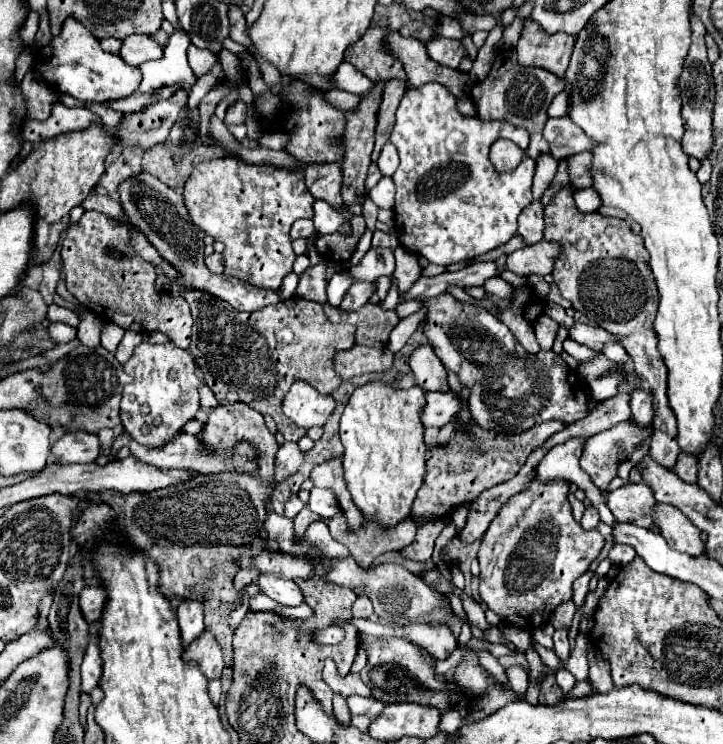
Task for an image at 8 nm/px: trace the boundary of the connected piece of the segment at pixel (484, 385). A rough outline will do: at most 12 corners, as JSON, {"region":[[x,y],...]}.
{"region":[[425,299],[423,333],[481,429],[587,417],[557,353],[485,307]]}

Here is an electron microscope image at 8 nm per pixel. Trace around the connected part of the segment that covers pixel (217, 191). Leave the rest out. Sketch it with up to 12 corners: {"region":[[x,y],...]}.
{"region":[[197,165],[183,197],[225,275],[277,289],[313,217],[301,171]]}

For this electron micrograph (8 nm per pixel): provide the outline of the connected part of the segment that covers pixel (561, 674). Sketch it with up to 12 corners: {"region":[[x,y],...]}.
{"region":[[557,671],[557,685],[563,693],[571,691],[575,677],[569,671]]}

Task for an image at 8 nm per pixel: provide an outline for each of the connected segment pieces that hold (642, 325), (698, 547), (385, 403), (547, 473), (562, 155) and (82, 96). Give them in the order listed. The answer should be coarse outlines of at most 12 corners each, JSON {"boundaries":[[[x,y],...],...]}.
{"boundaries":[[[571,183],[543,215],[551,275],[615,335],[655,395],[649,455],[681,451],[651,331],[659,295],[641,235],[579,213]],[[657,503],[655,525],[671,549],[705,555],[701,531],[679,509]],[[423,389],[353,391],[345,481],[367,523],[411,515],[425,477]],[[583,437],[555,445],[537,467],[537,481],[571,479],[587,493],[605,525],[615,517],[583,475]],[[569,117],[549,119],[543,131],[551,155],[567,159],[595,141]],[[67,19],[41,49],[45,83],[79,101],[135,93],[141,71]]]}

